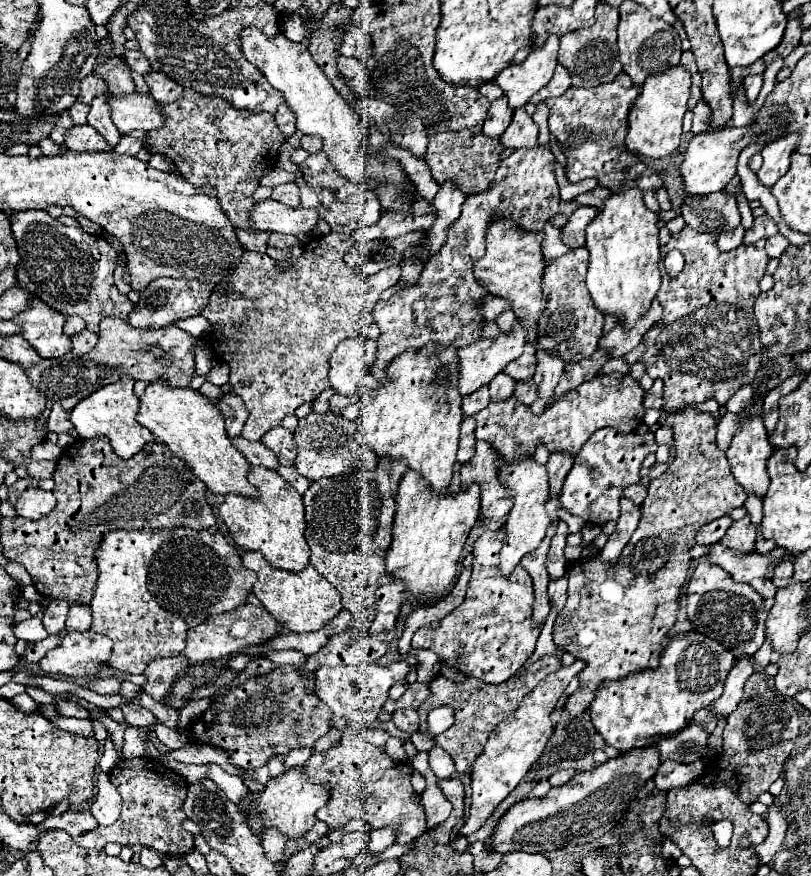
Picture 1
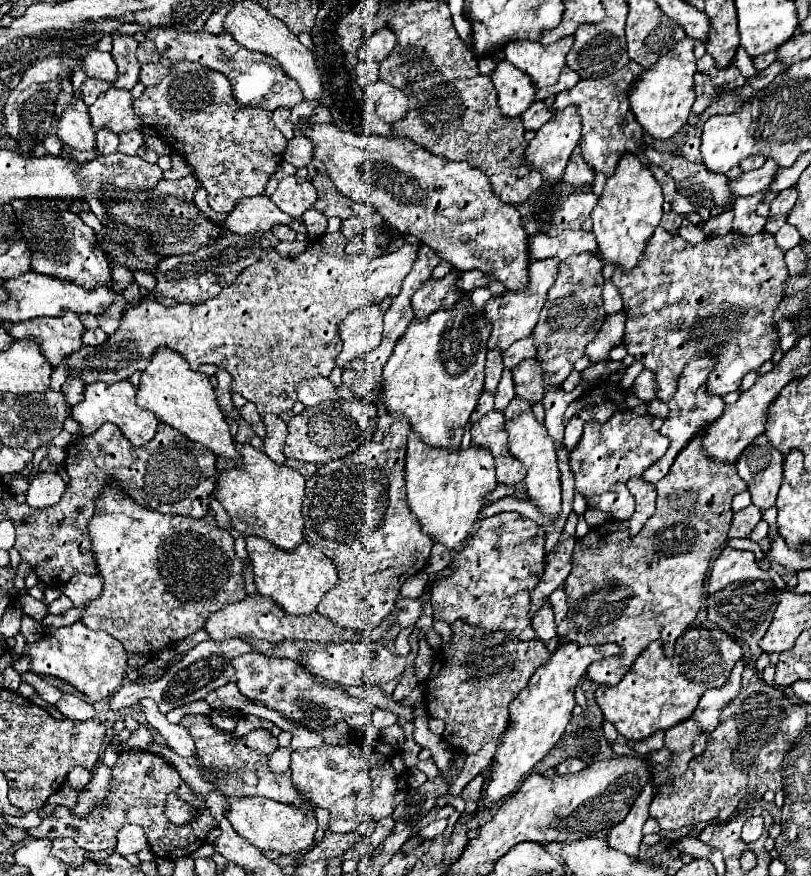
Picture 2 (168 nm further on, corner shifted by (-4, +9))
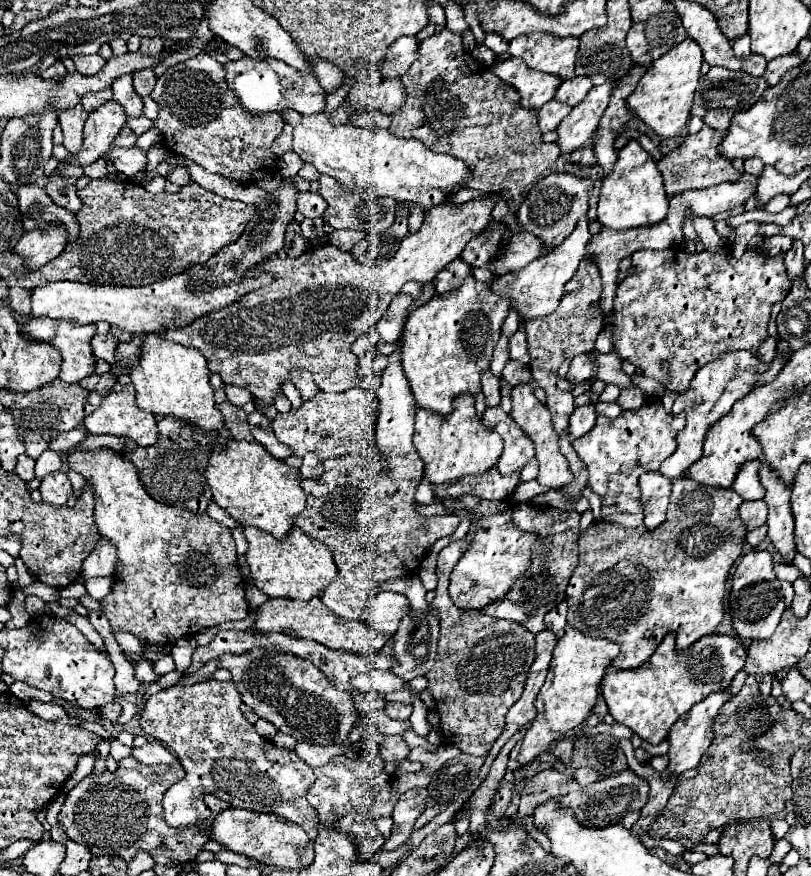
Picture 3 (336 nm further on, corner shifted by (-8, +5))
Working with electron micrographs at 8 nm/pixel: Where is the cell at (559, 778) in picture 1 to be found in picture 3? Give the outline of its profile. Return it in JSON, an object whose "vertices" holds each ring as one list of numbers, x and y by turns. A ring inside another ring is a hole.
{"vertices":[[576,769,574,771,574,781,580,783,580,785,588,785,588,783,592,783,596,779,598,779,598,773,592,771,592,769]]}

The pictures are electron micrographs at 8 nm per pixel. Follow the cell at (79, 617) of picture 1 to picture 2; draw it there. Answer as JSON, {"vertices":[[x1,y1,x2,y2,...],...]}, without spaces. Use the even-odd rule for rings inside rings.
{"vertices":[[78,573,76,577,72,577,66,585,64,585,64,595,70,597,70,601,78,607,82,603,94,601,102,591,102,577,96,575,86,575,86,573]]}

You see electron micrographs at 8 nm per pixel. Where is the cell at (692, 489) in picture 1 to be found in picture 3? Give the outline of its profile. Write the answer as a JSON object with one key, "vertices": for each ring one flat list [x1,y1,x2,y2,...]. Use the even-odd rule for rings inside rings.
{"vertices":[[680,477,672,481,672,495,670,495,670,505,668,505,668,515,666,521,656,527,656,531,648,531,648,533,639,533,638,529,626,529,619,524,605,523,604,521,594,521,578,539,580,545,580,559,578,559,578,567,574,569,570,583,566,587,566,601,568,601,568,623,578,629,580,633,588,635,588,637,604,637,610,641,616,641,620,645,620,655,614,661,614,669,636,669,640,667,640,663,648,661,652,657,652,653,656,651,656,647,660,645,660,641,664,639,666,633,674,633,676,635,676,649,684,651,686,647,690,647,694,641,698,641,704,635,712,635,716,625,722,621,722,613,724,613,724,591,726,591,726,577,728,571,732,567,732,563,738,559,738,555,742,553,742,545,744,545,744,537,746,537,746,529,740,521,738,515,738,507,742,503,742,497,730,487,730,489,722,489,722,487,710,487,700,485,696,481,692,481,690,477]]}

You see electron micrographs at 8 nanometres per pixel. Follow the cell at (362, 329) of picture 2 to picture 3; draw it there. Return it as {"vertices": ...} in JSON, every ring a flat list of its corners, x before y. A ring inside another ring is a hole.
{"vertices":[[398,293,386,309,386,315,376,323,376,331,384,343,394,343,404,327,404,309,412,303,412,297]]}

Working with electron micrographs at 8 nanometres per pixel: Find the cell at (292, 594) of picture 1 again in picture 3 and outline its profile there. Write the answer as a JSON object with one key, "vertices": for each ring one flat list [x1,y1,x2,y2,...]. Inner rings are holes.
{"vertices":[[256,527,244,529,244,535,248,541,246,559,250,565,254,583,268,597,310,601,314,597,320,597,324,589,338,577,338,569,336,569,330,549,306,537,298,527,284,541,276,541,270,533,256,529]]}

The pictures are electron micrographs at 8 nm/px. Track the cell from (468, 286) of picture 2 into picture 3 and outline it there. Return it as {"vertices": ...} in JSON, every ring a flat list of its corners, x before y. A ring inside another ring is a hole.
{"vertices":[[454,259,446,269,442,269,438,275,436,275,436,291,442,295,442,293,450,293,454,291,456,287,462,285,462,281,472,275,472,269,460,261,460,259]]}

